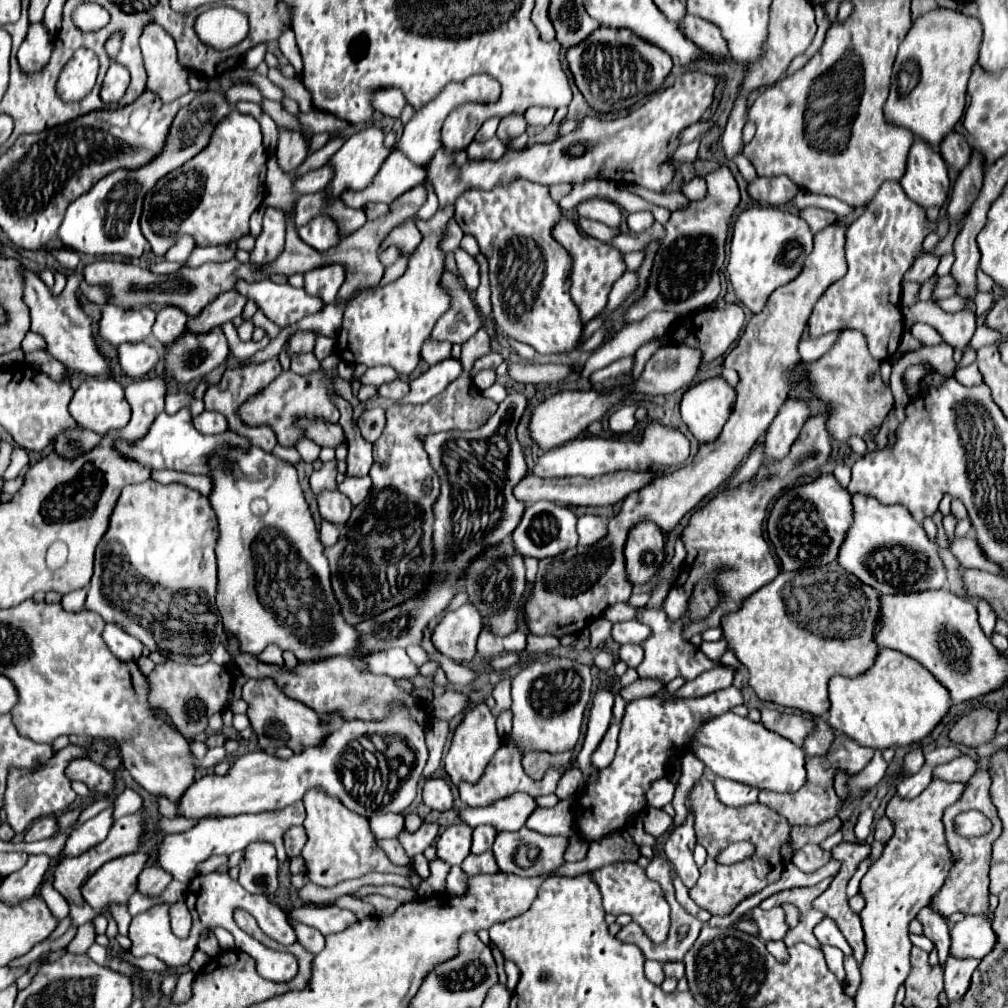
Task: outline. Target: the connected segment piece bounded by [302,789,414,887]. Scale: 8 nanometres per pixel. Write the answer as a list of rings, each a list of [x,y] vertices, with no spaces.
[[[312,789],[304,797],[306,805],[306,821],[304,829],[308,835],[308,841],[302,849],[302,859],[306,865],[308,879],[318,887],[336,887],[342,881],[362,877],[366,873],[378,871],[378,873],[402,873],[406,877],[412,877],[414,873],[406,867],[394,865],[386,853],[378,847],[378,839],[370,831],[370,823],[366,817],[358,813],[350,813],[338,799],[326,797],[326,793]]]

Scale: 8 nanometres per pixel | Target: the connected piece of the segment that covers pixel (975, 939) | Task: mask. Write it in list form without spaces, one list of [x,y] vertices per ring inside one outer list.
[[[966,915],[960,923],[950,929],[952,947],[950,955],[956,959],[982,959],[992,951],[996,935],[990,921],[982,915]]]

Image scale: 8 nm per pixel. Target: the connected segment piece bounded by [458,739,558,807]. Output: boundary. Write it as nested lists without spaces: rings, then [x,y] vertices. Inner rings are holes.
[[[506,739],[506,743],[500,745],[498,749],[498,755],[494,757],[494,761],[490,761],[482,781],[478,781],[476,785],[470,785],[470,783],[464,783],[460,785],[460,799],[468,805],[468,807],[488,807],[500,799],[506,799],[510,797],[512,793],[518,793],[518,791],[524,791],[524,793],[530,793],[532,797],[540,797],[540,795],[548,795],[548,793],[554,793],[556,791],[556,785],[558,781],[534,781],[530,779],[522,765],[520,765],[520,759],[522,759],[522,753],[518,753],[518,749],[514,749],[514,745],[510,745],[510,739]]]

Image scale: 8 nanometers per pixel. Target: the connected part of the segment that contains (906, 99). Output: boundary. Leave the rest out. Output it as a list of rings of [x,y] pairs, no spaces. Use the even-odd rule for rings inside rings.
[[[944,7],[918,17],[900,43],[894,61],[890,95],[884,105],[886,119],[908,127],[916,137],[938,147],[964,113],[966,83],[972,65],[978,61],[980,41],[982,25],[976,17]]]

